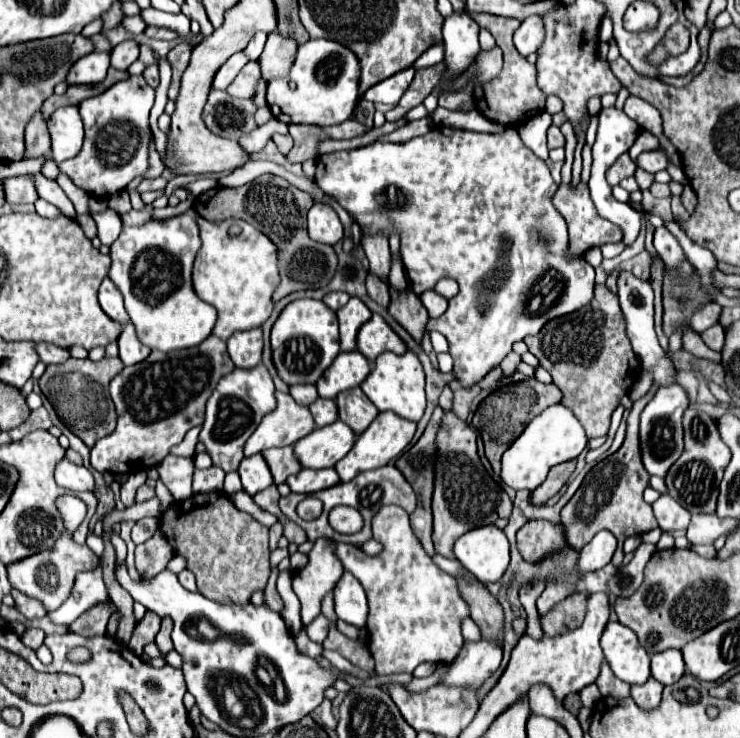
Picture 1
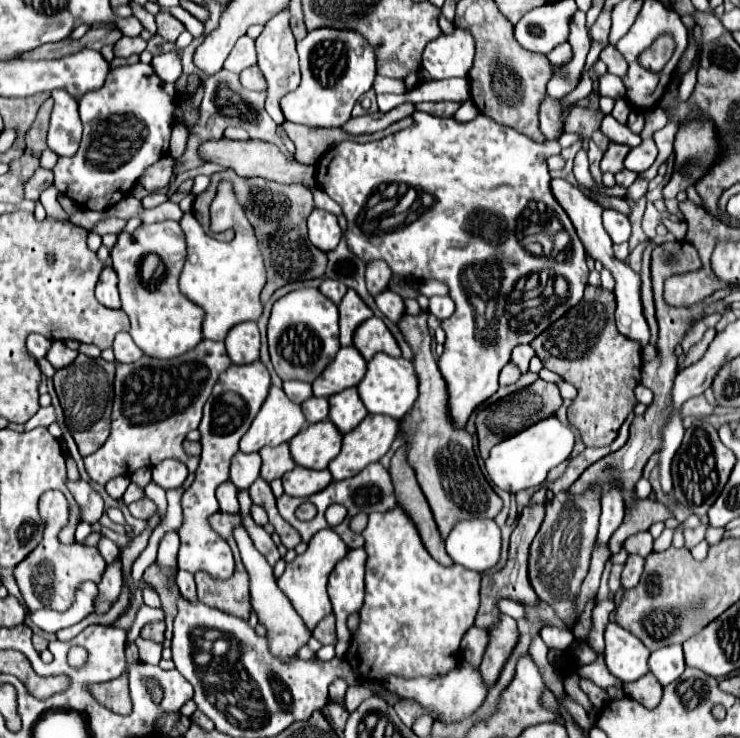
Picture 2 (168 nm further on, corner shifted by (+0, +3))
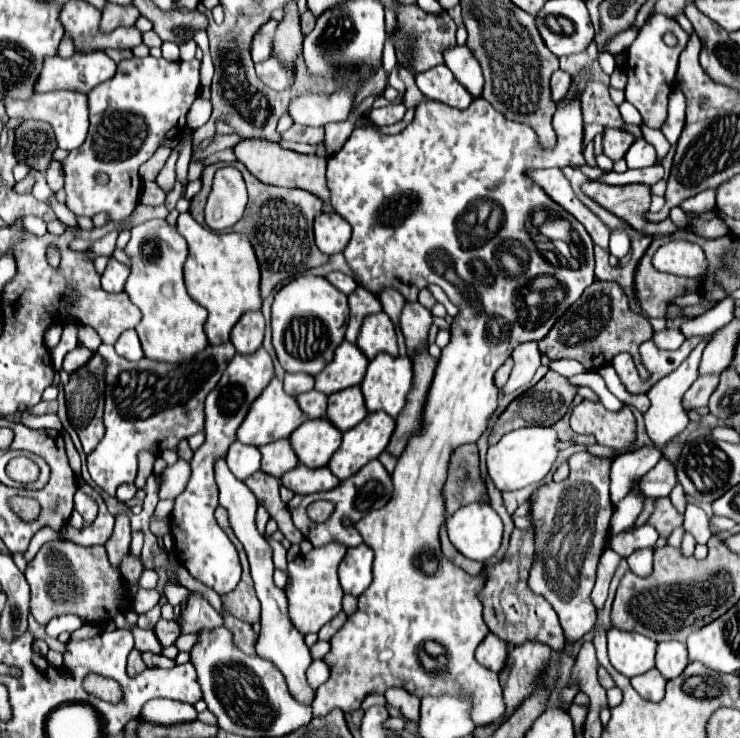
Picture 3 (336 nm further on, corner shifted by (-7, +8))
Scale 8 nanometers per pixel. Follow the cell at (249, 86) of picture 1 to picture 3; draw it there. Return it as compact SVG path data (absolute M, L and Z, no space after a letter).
M270 56L264 62L258 62L256 64L256 74L266 86L270 86L274 90L284 90L284 88L292 86L292 78L294 78L294 74L284 70L274 56Z

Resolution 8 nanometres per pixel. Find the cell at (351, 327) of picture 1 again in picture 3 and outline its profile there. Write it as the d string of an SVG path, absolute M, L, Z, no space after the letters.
M358 286L354 290L354 294L348 296L348 304L350 304L350 320L348 320L348 330L346 330L346 340L348 342L356 342L356 336L360 332L362 320L370 314L382 312L382 306L378 302L378 296L372 294L370 290L366 290L364 286Z

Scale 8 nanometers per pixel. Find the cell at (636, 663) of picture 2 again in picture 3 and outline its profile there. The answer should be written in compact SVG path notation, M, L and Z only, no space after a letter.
M614 626L608 630L608 658L620 674L632 678L648 672L654 668L654 654L654 640L638 632L618 630Z

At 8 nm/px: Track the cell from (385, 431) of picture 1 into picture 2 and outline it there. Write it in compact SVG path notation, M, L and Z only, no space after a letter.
M367 415L353 431L349 431L343 437L341 453L329 463L329 471L333 475L333 481L343 481L353 475L357 475L361 469L365 469L369 463L379 461L391 447L393 439L399 433L399 421L391 419L389 415Z

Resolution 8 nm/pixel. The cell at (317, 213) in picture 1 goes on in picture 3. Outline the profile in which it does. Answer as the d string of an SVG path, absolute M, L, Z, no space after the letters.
M322 212L314 220L314 238L324 254L338 254L350 240L350 224L336 212Z

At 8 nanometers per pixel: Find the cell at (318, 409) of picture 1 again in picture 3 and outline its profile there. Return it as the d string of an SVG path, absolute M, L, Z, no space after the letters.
M310 390L310 392L304 392L304 394L298 394L296 396L302 412L308 416L308 418L322 418L326 414L326 406L328 406L328 396L318 392L318 390Z

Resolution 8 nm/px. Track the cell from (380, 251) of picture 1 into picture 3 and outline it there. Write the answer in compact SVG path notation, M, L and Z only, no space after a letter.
M384 288L380 294L378 294L380 302L382 302L382 308L384 312L392 318L394 324L398 324L398 316L400 316L400 310L404 306L404 296L400 292L396 292L394 288Z

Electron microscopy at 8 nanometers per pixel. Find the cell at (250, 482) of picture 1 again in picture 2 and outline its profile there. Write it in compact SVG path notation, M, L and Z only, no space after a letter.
M237 451L231 459L231 467L229 467L229 481L237 487L237 489L249 489L251 483L259 477L259 467L261 467L261 459L257 453L241 453Z

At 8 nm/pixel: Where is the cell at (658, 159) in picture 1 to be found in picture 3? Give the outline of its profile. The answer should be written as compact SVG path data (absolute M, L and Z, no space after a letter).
M636 140L626 152L624 160L628 162L628 168L648 168L658 162L654 146L648 144L646 140Z

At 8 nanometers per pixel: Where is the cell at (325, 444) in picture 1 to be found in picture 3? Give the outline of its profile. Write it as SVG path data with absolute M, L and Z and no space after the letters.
M306 420L290 434L290 444L298 460L310 468L326 466L332 454L340 448L342 432L328 420Z

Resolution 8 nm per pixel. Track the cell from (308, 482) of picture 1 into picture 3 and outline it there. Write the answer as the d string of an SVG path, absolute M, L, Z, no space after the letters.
M298 464L296 468L288 470L282 476L282 484L296 494L312 494L312 492L320 492L320 490L332 490L338 486L338 482L340 480L330 472L328 466L308 468L304 464Z

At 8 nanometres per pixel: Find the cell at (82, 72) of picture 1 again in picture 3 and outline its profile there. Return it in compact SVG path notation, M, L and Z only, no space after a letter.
M102 50L76 52L70 58L46 58L42 74L34 84L36 92L50 90L74 90L88 94L94 86L110 80L116 74L116 62Z

